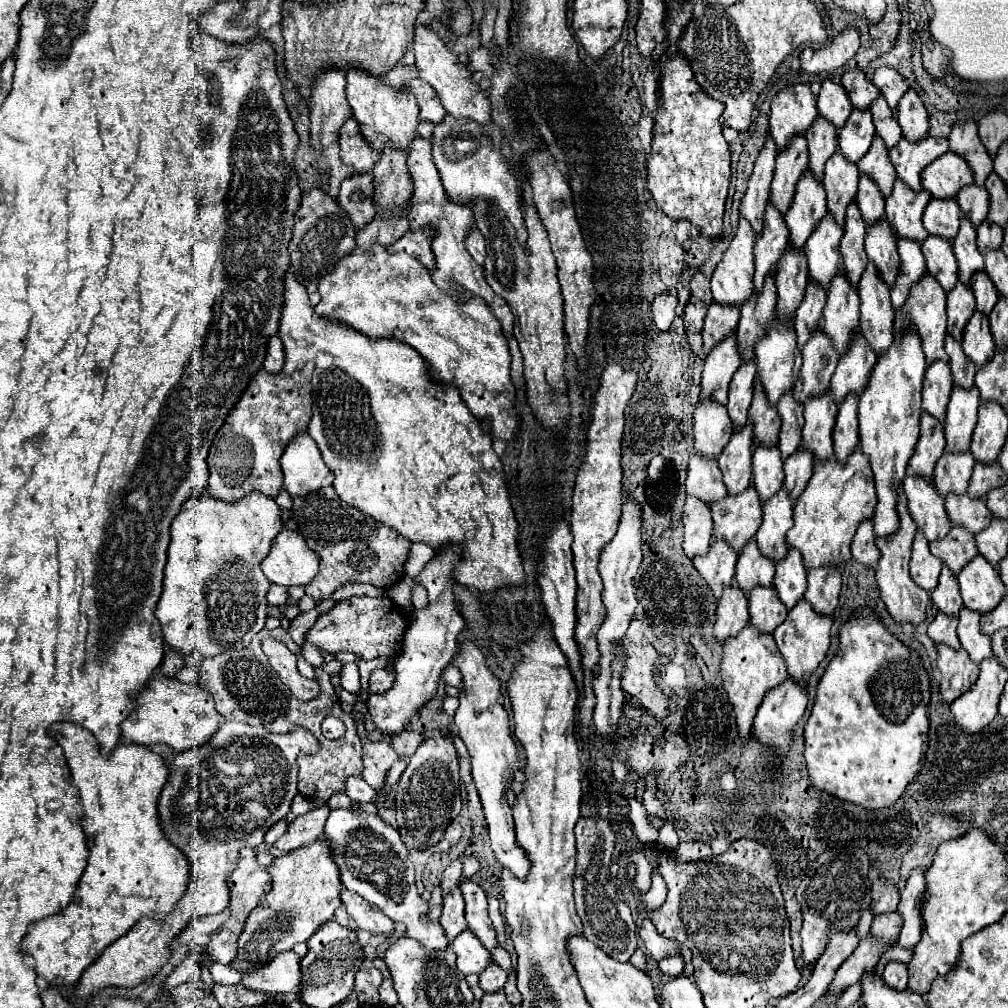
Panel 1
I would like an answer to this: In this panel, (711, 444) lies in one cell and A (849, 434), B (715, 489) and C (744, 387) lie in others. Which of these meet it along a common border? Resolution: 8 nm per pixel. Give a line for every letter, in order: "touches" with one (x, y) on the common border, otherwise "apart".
A: apart
B: touches (705, 455)
C: touches (729, 416)

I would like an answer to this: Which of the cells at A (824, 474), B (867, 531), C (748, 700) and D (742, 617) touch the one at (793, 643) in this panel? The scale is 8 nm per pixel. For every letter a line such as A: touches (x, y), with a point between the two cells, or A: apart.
A: touches (815, 609)
B: apart
C: touches (780, 654)
D: apart

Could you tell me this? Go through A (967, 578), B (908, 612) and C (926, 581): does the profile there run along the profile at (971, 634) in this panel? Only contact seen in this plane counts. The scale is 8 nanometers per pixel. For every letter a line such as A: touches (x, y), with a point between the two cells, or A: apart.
A: touches (973, 609)
B: apart
C: apart

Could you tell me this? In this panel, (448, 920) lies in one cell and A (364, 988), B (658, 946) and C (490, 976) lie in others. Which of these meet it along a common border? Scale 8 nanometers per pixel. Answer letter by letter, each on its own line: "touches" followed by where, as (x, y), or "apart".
A: apart
B: apart
C: apart

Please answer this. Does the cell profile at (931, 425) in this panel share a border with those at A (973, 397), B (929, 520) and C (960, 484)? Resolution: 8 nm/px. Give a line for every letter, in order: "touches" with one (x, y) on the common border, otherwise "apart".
A: touches (944, 435)
B: touches (919, 475)
C: touches (935, 464)

